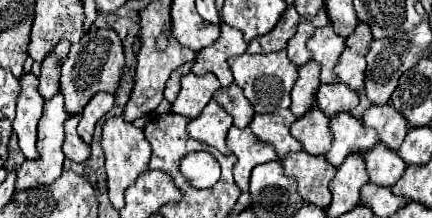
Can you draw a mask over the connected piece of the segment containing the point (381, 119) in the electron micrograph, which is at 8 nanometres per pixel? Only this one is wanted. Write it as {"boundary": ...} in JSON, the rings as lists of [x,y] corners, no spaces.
{"boundary":[[[388,103],[384,107],[368,107],[364,117],[362,117],[362,123],[366,127],[372,127],[376,129],[380,141],[384,145],[388,145],[388,149],[398,149],[404,141],[404,135],[408,131],[408,123],[406,119]]]}

